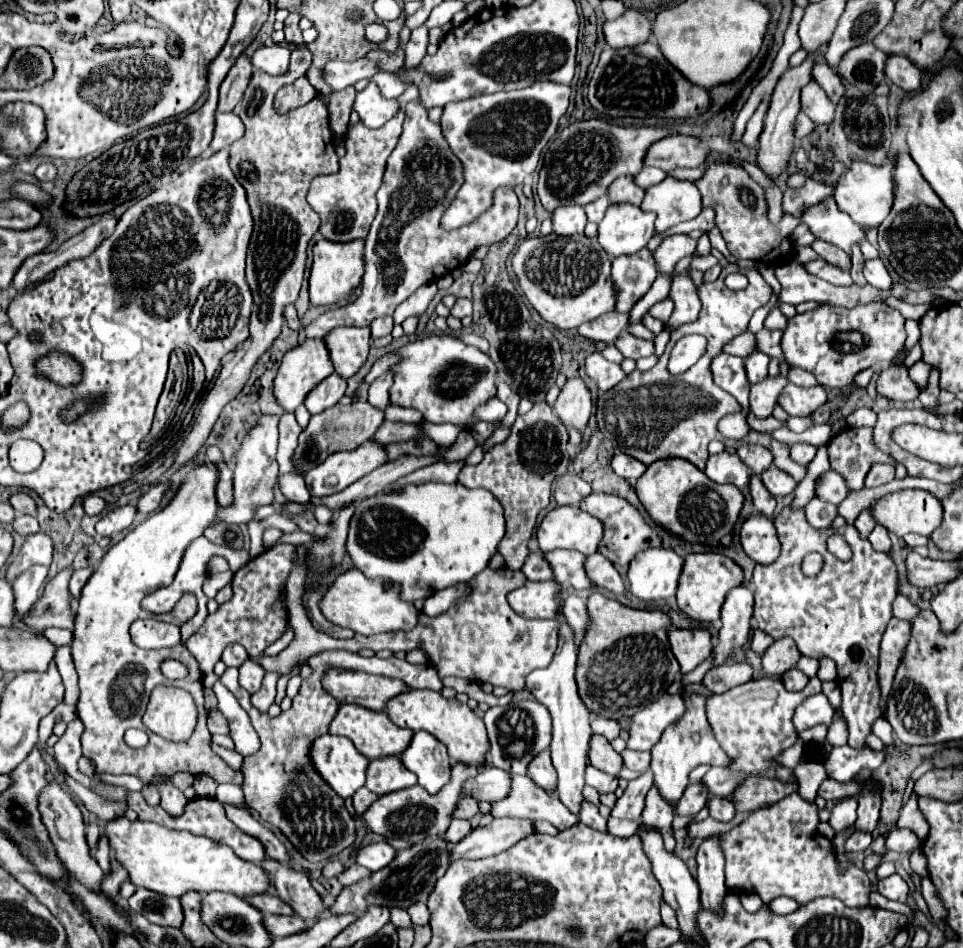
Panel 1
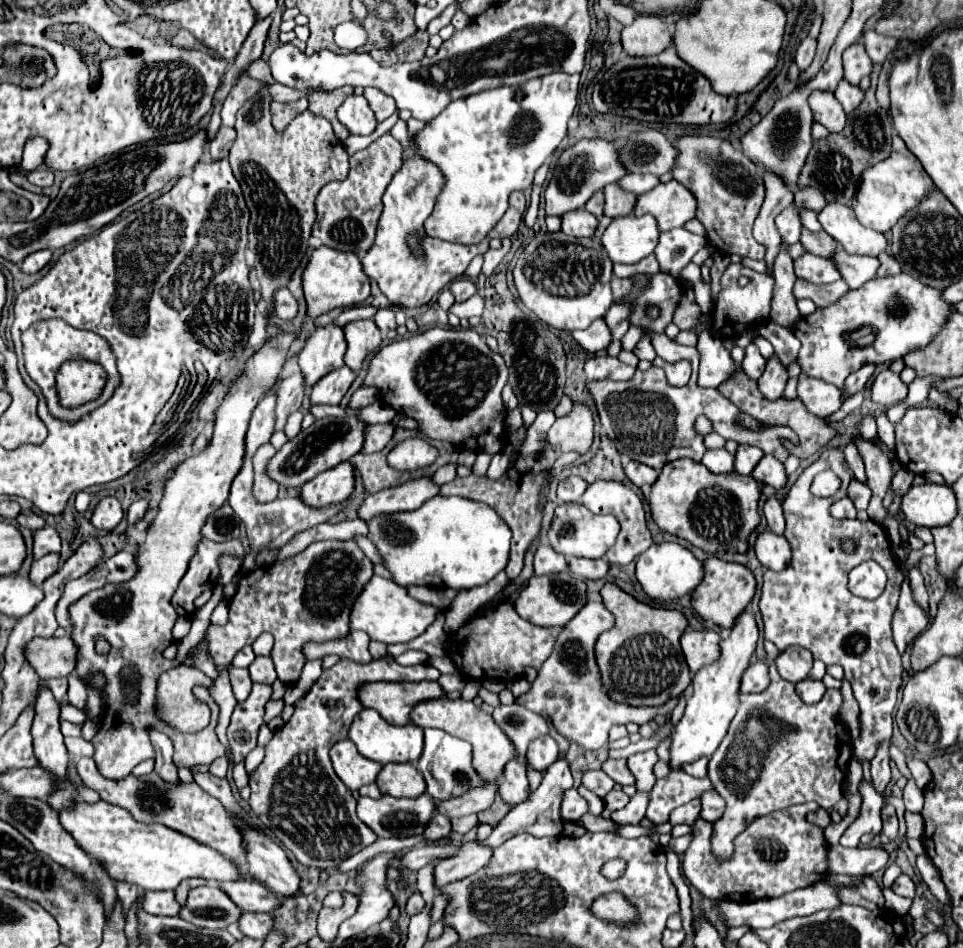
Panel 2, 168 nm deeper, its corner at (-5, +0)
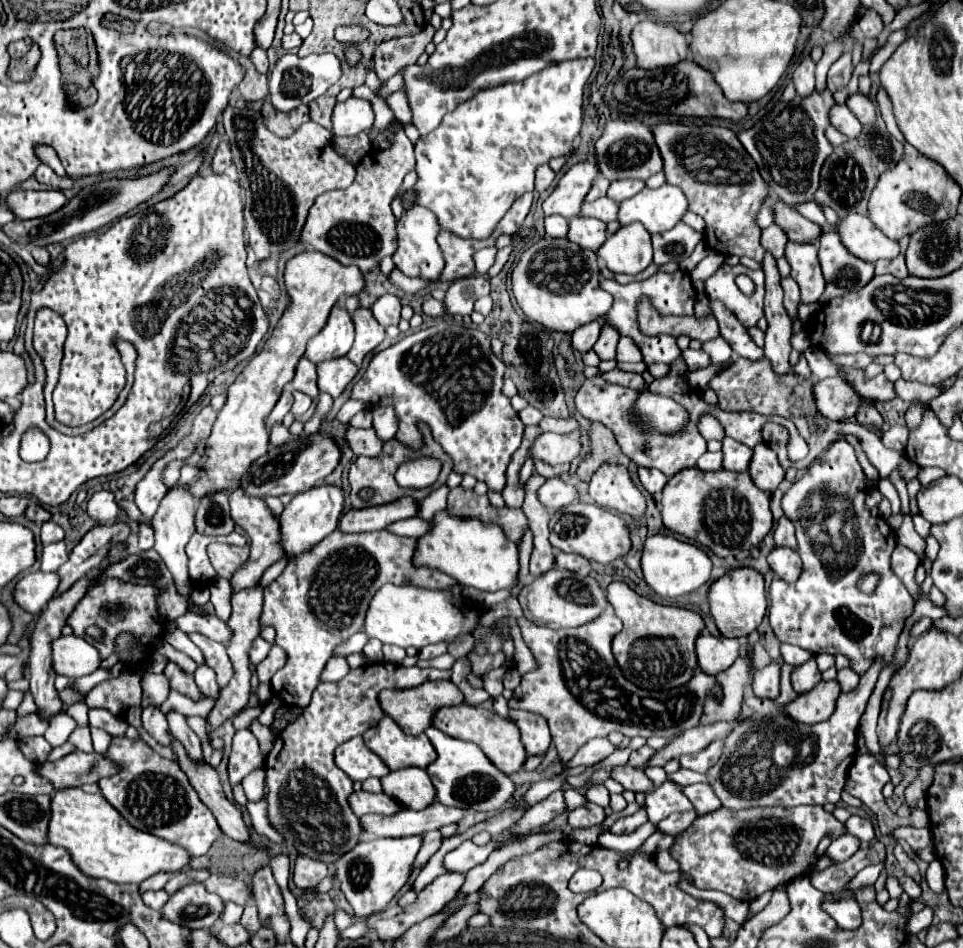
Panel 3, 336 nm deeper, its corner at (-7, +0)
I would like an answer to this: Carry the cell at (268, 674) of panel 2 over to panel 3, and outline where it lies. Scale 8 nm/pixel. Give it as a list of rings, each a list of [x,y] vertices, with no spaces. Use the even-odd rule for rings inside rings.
[[[274,646],[272,650],[270,650],[270,654],[258,664],[258,678],[260,678],[260,682],[270,682],[272,680],[272,676],[282,668],[286,664],[286,652],[280,648],[280,646]]]

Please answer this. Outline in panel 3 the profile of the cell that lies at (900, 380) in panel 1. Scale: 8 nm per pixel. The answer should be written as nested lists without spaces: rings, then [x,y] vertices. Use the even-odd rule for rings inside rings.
[[[844,368],[844,378],[848,382],[852,382],[854,388],[866,398],[872,398],[872,400],[878,400],[878,402],[886,402],[886,400],[892,400],[896,396],[894,394],[894,384],[888,382],[884,374],[878,374],[878,376],[870,378],[870,380],[866,380],[864,370]]]

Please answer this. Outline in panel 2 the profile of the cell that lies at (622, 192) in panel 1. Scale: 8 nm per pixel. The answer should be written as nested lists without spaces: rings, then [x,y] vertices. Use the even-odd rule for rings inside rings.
[[[610,184],[604,188],[604,194],[606,194],[606,206],[604,206],[606,216],[618,218],[618,216],[628,216],[634,212],[634,204],[638,200],[634,192],[626,192],[618,184]]]

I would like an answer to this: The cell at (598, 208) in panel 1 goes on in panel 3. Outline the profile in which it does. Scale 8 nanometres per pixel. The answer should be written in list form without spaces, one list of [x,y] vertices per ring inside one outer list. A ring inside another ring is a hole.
[[[600,174],[600,176],[596,176],[596,180],[592,182],[592,188],[590,188],[590,192],[588,192],[588,196],[586,196],[586,200],[588,202],[592,202],[592,200],[596,200],[596,198],[600,198],[600,196],[606,196],[606,190],[608,190],[608,180]]]

